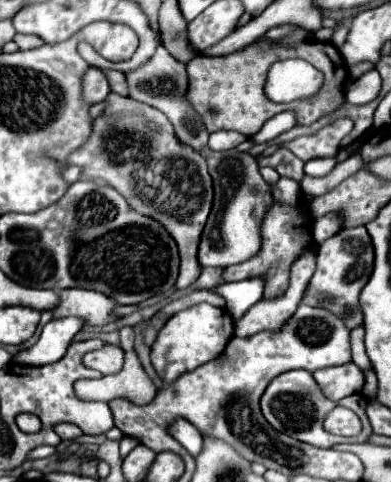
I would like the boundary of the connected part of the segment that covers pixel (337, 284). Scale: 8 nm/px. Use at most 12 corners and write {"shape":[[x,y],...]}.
{"shape":[[365,227],[319,247],[303,305],[351,331],[353,363],[371,367],[359,293],[373,273]]}

